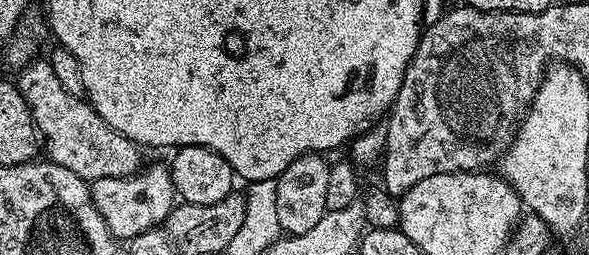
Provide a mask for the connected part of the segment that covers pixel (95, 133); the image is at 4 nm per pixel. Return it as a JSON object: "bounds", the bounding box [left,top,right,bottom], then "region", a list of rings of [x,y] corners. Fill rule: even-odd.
{"bounds":[18,58,142,182],"region":[[[41,58],[33,59],[32,63],[25,64],[23,68],[19,69],[18,76],[20,76],[20,80],[18,79],[18,87],[24,96],[24,101],[28,103],[28,107],[32,110],[32,122],[35,124],[39,139],[42,141],[43,151],[44,148],[48,151],[48,153],[46,153],[47,159],[58,166],[66,166],[70,170],[74,170],[74,174],[78,174],[83,180],[89,182],[97,180],[98,178],[122,178],[123,176],[133,176],[134,173],[141,171],[142,163],[140,164],[140,156],[136,153],[139,152],[136,143],[134,143],[129,136],[123,136],[118,130],[111,128],[111,126],[92,109],[87,99],[67,92],[67,90],[62,87],[62,82],[58,82],[58,77],[55,76],[51,63],[49,63],[47,59],[40,59]]]}

